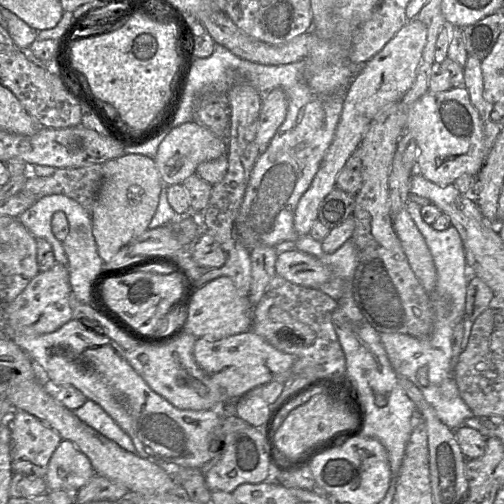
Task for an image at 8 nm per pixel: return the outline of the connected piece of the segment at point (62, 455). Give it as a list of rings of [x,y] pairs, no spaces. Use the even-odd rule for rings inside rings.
[[[62,440],[50,458],[45,481],[48,491],[61,489],[78,491],[94,475],[88,457],[72,442]]]

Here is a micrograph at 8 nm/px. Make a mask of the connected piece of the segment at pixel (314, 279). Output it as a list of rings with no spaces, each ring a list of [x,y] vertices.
[[[292,250],[277,255],[276,275],[289,282],[319,289],[320,285],[332,278],[332,270],[311,254]]]

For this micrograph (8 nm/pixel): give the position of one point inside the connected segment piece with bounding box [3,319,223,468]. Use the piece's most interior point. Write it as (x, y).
(73, 355)

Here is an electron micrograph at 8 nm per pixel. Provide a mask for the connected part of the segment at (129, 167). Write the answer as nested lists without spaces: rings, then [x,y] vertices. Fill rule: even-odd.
[[[124,154],[102,164],[102,180],[91,213],[92,233],[103,263],[149,226],[159,203],[162,180],[153,159],[138,154]]]

